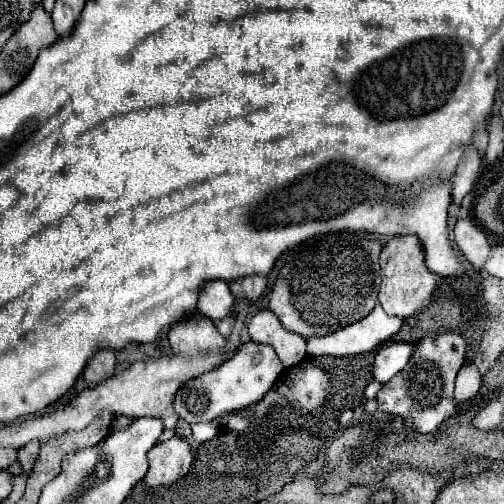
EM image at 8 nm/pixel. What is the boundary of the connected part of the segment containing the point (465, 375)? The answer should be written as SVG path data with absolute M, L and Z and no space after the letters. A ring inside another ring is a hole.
M466 363L458 377L456 377L456 393L454 393L454 401L456 403L464 403L468 399L472 399L478 389L480 389L480 383L482 383L482 377L480 377L480 371L474 363Z

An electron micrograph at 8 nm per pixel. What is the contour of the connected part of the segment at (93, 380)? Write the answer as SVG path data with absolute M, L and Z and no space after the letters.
M98 349L92 359L86 363L84 369L84 379L88 381L88 385L98 385L100 381L112 377L116 365L116 357L112 349Z

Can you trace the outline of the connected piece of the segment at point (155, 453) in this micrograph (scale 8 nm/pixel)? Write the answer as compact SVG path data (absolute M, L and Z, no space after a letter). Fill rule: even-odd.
M172 437L170 441L156 443L156 447L152 447L148 453L150 469L144 477L144 483L150 487L174 483L190 471L192 461L194 455L184 437Z

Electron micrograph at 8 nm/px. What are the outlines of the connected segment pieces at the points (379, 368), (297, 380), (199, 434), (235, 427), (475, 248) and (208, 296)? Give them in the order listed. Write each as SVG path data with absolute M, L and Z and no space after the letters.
M388 343L382 345L376 353L374 359L374 367L372 367L372 377L376 381L380 381L382 385L388 383L396 373L400 373L412 353L412 345L410 343Z
M306 363L304 367L292 371L290 381L278 381L266 393L266 397L260 403L256 403L256 421L264 417L264 413L272 405L278 403L292 403L300 405L302 409L314 411L316 407L322 405L326 393L328 393L328 375L320 367Z
M220 419L210 421L210 423L192 425L192 435L194 435L194 439L196 439L198 443L210 441L210 439L214 439L218 433L220 433Z
M232 413L232 415L228 415L228 417L224 417L224 423L222 423L226 429L230 429L230 431L236 431L236 433L246 433L248 429L250 429L250 421L248 419L244 419L244 417L240 417L240 415L236 415L236 413Z
M458 219L456 227L454 227L454 237L456 237L456 245L462 251L462 255L476 269L480 269L492 251L486 231L480 229L478 225L474 225L472 219Z
M208 281L200 289L198 297L198 311L210 317L212 321L224 319L234 307L234 295L228 289L226 281Z

